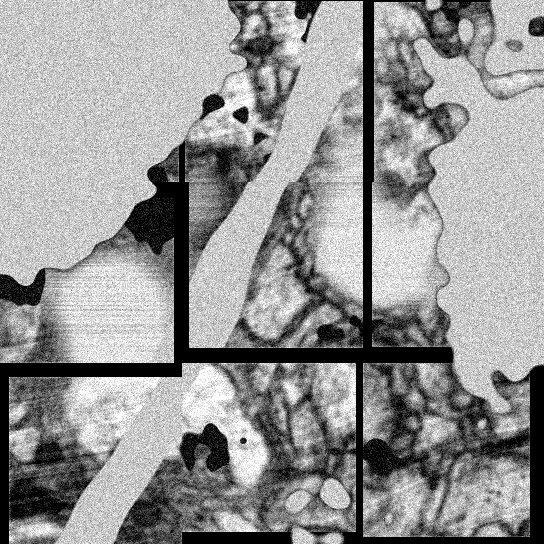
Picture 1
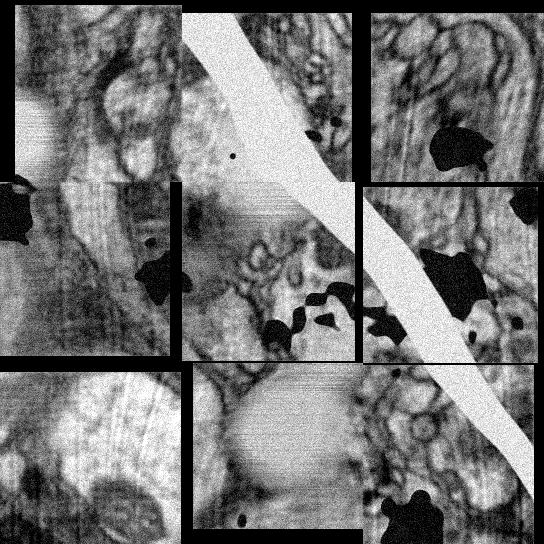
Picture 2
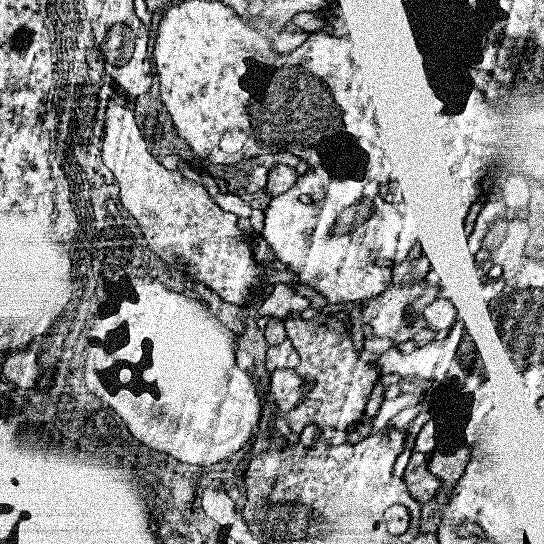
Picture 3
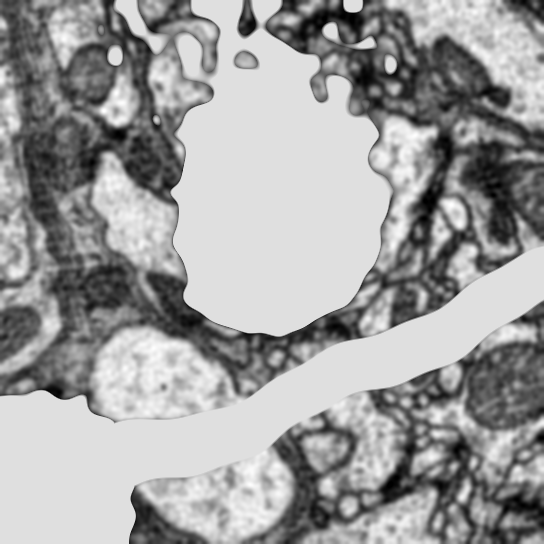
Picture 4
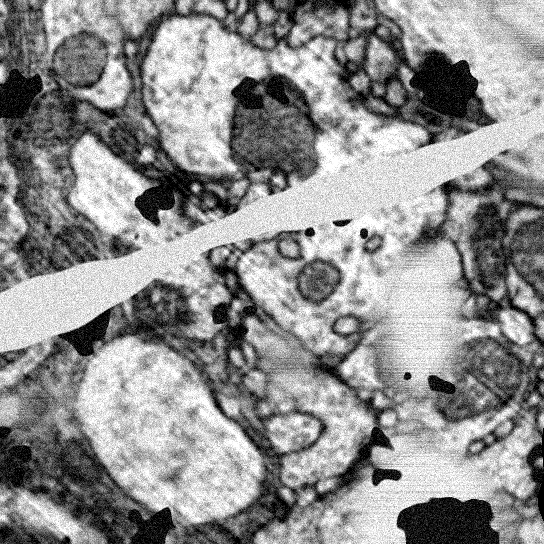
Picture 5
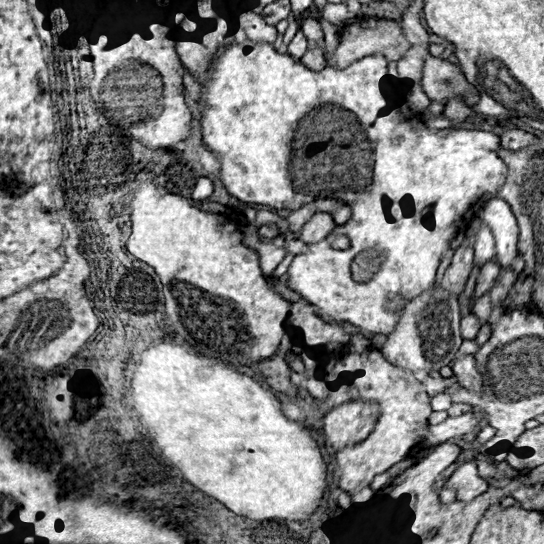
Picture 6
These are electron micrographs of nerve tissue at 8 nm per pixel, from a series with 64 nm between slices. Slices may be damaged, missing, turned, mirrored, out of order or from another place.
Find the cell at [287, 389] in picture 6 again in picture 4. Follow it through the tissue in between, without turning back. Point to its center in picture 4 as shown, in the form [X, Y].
[237, 349]

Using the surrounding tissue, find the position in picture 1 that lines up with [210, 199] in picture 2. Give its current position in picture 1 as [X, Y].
[234, 152]

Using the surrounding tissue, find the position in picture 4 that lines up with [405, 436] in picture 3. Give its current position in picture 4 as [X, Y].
[437, 488]

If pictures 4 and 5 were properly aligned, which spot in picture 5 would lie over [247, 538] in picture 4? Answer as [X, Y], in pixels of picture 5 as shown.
[201, 519]

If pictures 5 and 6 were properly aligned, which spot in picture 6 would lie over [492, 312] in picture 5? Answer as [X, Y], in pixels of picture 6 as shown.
[538, 304]

